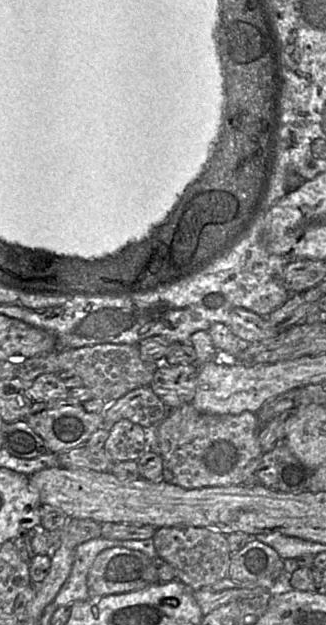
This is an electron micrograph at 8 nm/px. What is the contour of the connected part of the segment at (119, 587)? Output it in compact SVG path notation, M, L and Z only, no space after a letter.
M125 547L108 548L100 552L88 575L88 589L91 597L122 594L145 589L160 583L154 559L145 553Z

